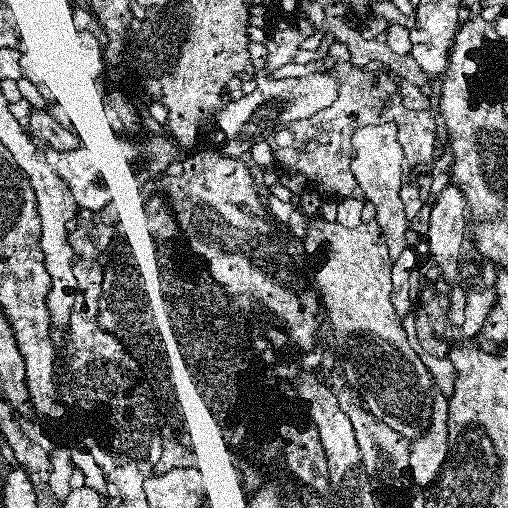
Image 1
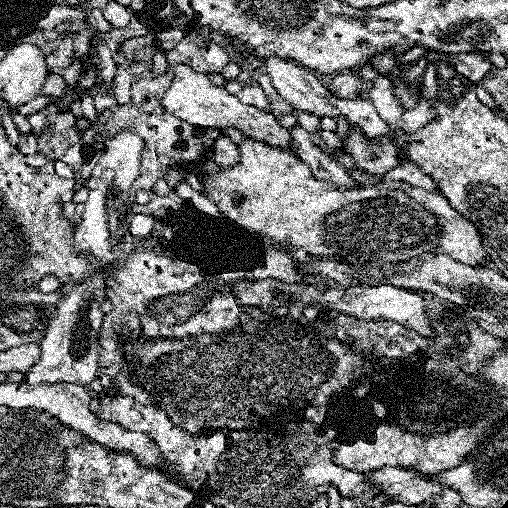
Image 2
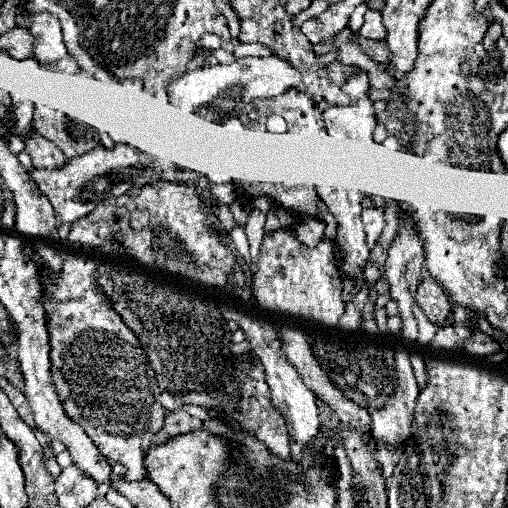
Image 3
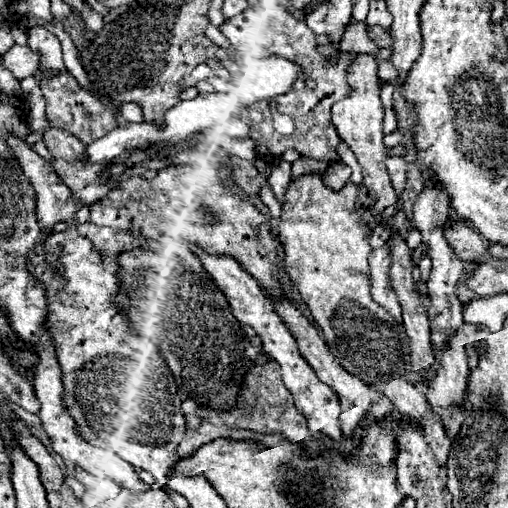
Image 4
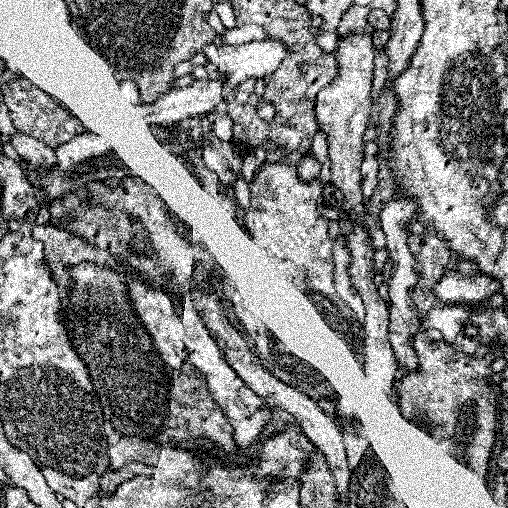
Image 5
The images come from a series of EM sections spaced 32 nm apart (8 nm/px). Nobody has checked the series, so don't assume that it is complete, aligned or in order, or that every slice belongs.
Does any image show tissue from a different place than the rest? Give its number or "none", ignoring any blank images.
none

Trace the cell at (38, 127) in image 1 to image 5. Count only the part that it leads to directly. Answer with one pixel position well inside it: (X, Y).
(40, 155)

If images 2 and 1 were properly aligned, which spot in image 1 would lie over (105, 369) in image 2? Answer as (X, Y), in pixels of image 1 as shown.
(103, 213)

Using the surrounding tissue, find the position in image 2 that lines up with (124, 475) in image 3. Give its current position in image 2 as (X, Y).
(341, 488)

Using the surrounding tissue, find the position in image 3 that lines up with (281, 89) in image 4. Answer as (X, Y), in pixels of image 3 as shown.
(275, 90)

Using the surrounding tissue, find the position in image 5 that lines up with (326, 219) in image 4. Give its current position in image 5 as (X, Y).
(293, 213)

